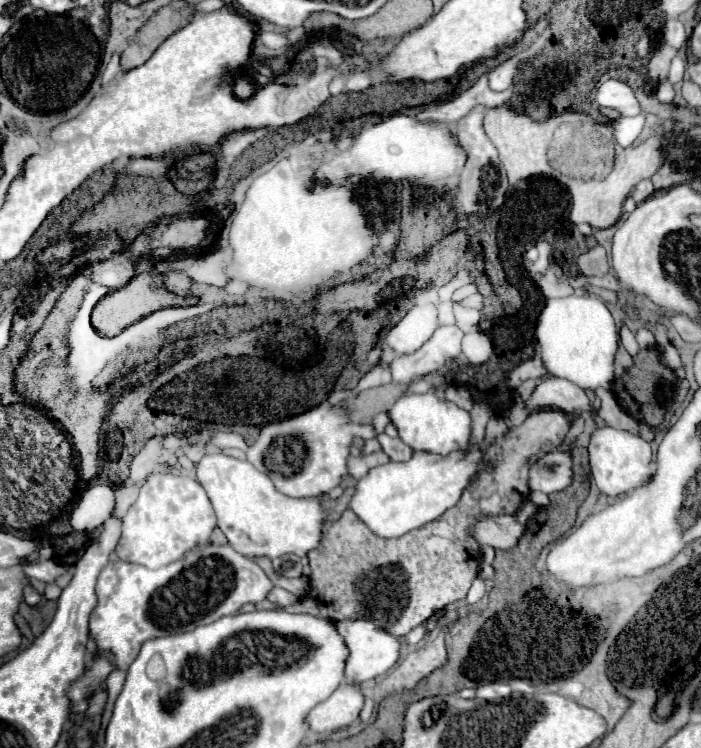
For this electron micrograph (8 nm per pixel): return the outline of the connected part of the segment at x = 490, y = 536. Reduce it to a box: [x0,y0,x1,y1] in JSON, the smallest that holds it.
[474,516,524,550]

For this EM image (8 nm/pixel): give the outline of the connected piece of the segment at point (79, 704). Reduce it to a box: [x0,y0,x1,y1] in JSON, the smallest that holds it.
[68,654,114,720]

